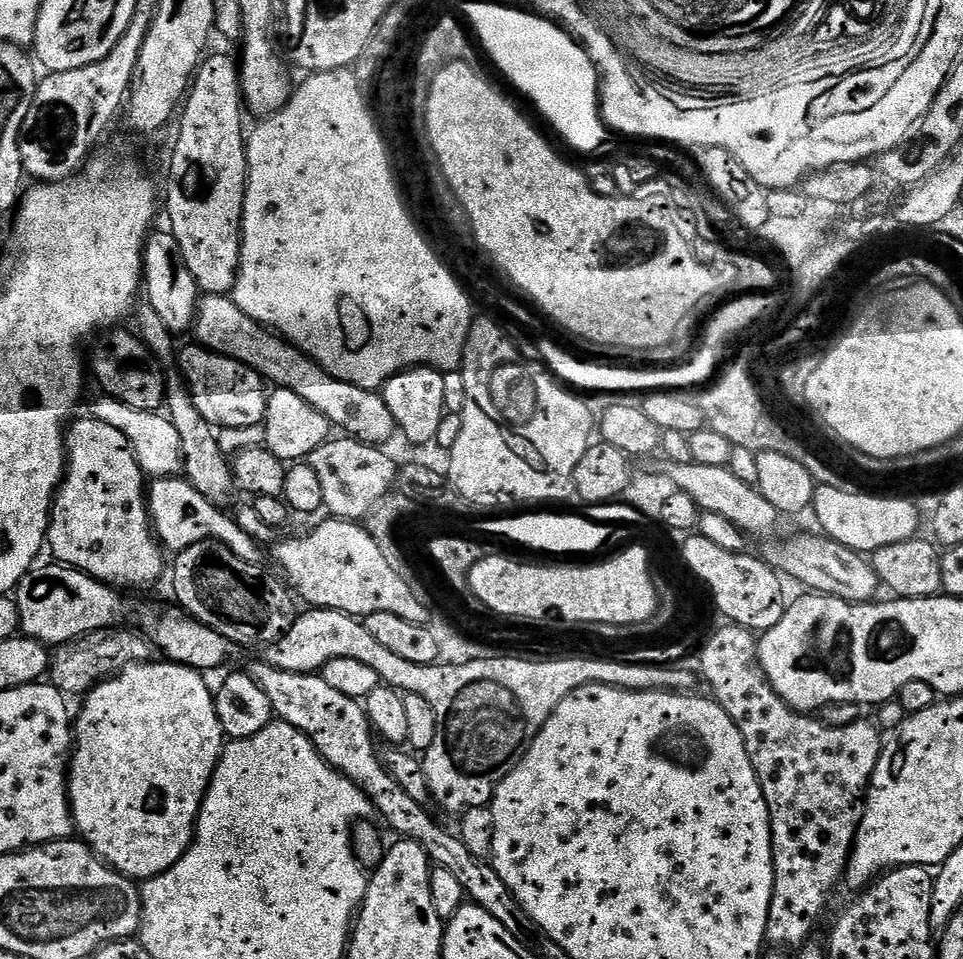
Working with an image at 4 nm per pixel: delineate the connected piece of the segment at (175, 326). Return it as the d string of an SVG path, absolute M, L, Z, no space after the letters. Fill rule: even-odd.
M153 231L144 243L143 291L146 302L158 312L170 332L193 331L196 322L196 309L200 307L201 290L194 282L194 274L186 270L186 258L182 258L182 246L172 236L171 231ZM148 292L148 296L147 296Z

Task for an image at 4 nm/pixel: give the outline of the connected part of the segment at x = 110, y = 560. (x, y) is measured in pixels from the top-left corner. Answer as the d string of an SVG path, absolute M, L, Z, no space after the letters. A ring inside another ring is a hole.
M91 418L79 420L66 432L66 471L64 481L56 491L56 499L52 502L52 517L48 520L47 551L52 551L51 559L55 563L77 568L79 572L101 580L103 584L119 586L124 590L144 588L163 574L164 556L166 557L165 549L157 540L148 515L144 471L122 430L114 430L110 422Z

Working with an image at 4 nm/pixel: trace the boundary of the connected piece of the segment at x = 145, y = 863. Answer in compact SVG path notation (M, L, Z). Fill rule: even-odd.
M145 662L123 668L112 679L103 680L83 697L84 705L80 708L80 717L77 715L74 720L74 747L68 770L68 800L72 804L72 822L79 839L83 840L113 870L137 882L153 880L155 876L170 870L170 866L174 866L174 862L178 862L186 854L192 839L196 836L196 820L200 816L200 807L226 747L226 735L222 722L219 721L216 697L213 689L208 689L208 684L204 681L207 680L205 673L181 664L156 663Z

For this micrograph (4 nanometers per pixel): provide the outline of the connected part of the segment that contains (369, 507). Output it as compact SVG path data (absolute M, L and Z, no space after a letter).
M329 438L322 446L318 446L318 450L314 450L308 455L306 463L314 470L314 474L318 474L318 482L322 485L324 508L327 511L332 511L329 513L335 519L360 522L370 515L379 499L397 487L398 464L395 464L384 453L384 450L371 444L366 444L362 440L355 438L340 438L344 440L336 439Z

